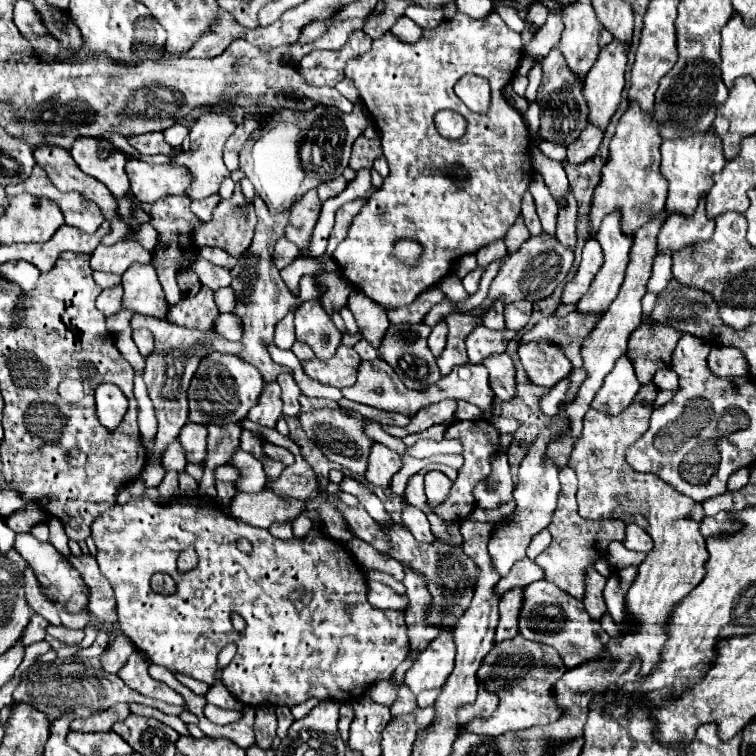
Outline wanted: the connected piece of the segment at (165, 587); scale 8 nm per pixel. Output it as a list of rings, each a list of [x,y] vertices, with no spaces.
[[[154,574],[152,576],[152,590],[160,592],[160,594],[174,594],[176,584],[168,574]]]

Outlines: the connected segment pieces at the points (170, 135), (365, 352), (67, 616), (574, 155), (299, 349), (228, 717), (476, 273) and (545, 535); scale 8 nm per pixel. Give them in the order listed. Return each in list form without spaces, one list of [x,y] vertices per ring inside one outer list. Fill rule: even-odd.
[[[174,124],[172,128],[164,130],[164,138],[166,138],[168,144],[172,144],[172,146],[180,146],[186,136],[188,136],[188,128],[182,126],[182,124]]]
[[[358,340],[356,346],[354,346],[354,350],[360,354],[362,360],[374,360],[378,356],[376,348],[370,342],[366,342],[366,340]]]
[[[84,608],[84,612],[78,612],[78,614],[62,612],[62,626],[66,626],[66,628],[84,628],[84,626],[88,626],[90,616],[92,614],[88,612],[88,608]]]
[[[592,124],[586,126],[586,130],[578,136],[578,140],[574,140],[568,146],[568,162],[584,162],[588,158],[592,158],[602,142],[602,134],[600,128],[592,128]]]
[[[296,340],[291,348],[300,361],[311,360],[315,357],[313,350],[305,343]]]
[[[206,704],[204,716],[214,724],[232,724],[242,720],[244,710],[224,710],[224,708],[216,708],[214,704]]]
[[[476,266],[470,274],[466,274],[466,276],[462,278],[462,284],[464,284],[464,288],[466,288],[468,294],[474,294],[474,292],[478,290],[478,284],[480,284],[480,278],[482,278],[482,272],[484,272],[484,268],[482,268],[482,266]]]
[[[544,528],[542,532],[538,532],[538,534],[532,538],[526,556],[528,556],[530,560],[534,560],[540,552],[544,552],[544,550],[550,546],[550,542],[552,542],[552,536],[550,536],[550,532]]]

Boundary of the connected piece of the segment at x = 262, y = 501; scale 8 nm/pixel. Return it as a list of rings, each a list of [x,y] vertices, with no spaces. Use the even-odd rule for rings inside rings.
[[[266,486],[258,494],[244,494],[244,492],[236,494],[228,506],[228,512],[250,526],[268,528],[274,520],[276,522],[294,520],[300,512],[304,512],[304,504],[296,500],[286,502]]]

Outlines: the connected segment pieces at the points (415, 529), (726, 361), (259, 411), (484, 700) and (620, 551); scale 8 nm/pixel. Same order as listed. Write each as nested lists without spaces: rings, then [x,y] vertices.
[[[410,506],[402,512],[402,524],[412,532],[412,536],[418,542],[434,542],[436,540],[430,532],[430,524],[428,524],[426,514],[414,506]]]
[[[712,346],[708,356],[708,368],[714,376],[722,376],[722,378],[748,374],[748,362],[744,354],[730,346]]]
[[[278,382],[274,384],[264,384],[264,392],[260,394],[260,400],[252,410],[248,412],[248,418],[252,422],[258,422],[260,426],[274,428],[276,420],[282,416],[282,400],[280,400],[280,386]]]
[[[480,690],[480,694],[482,696],[478,696],[474,704],[468,704],[468,706],[460,708],[460,712],[458,712],[458,726],[466,726],[472,718],[486,718],[486,716],[490,716],[496,710],[498,698],[486,694],[484,690]]]
[[[612,542],[608,546],[608,562],[612,564],[614,570],[620,570],[624,566],[640,566],[644,562],[646,554],[644,552],[632,552],[628,548],[624,548],[622,542]]]

